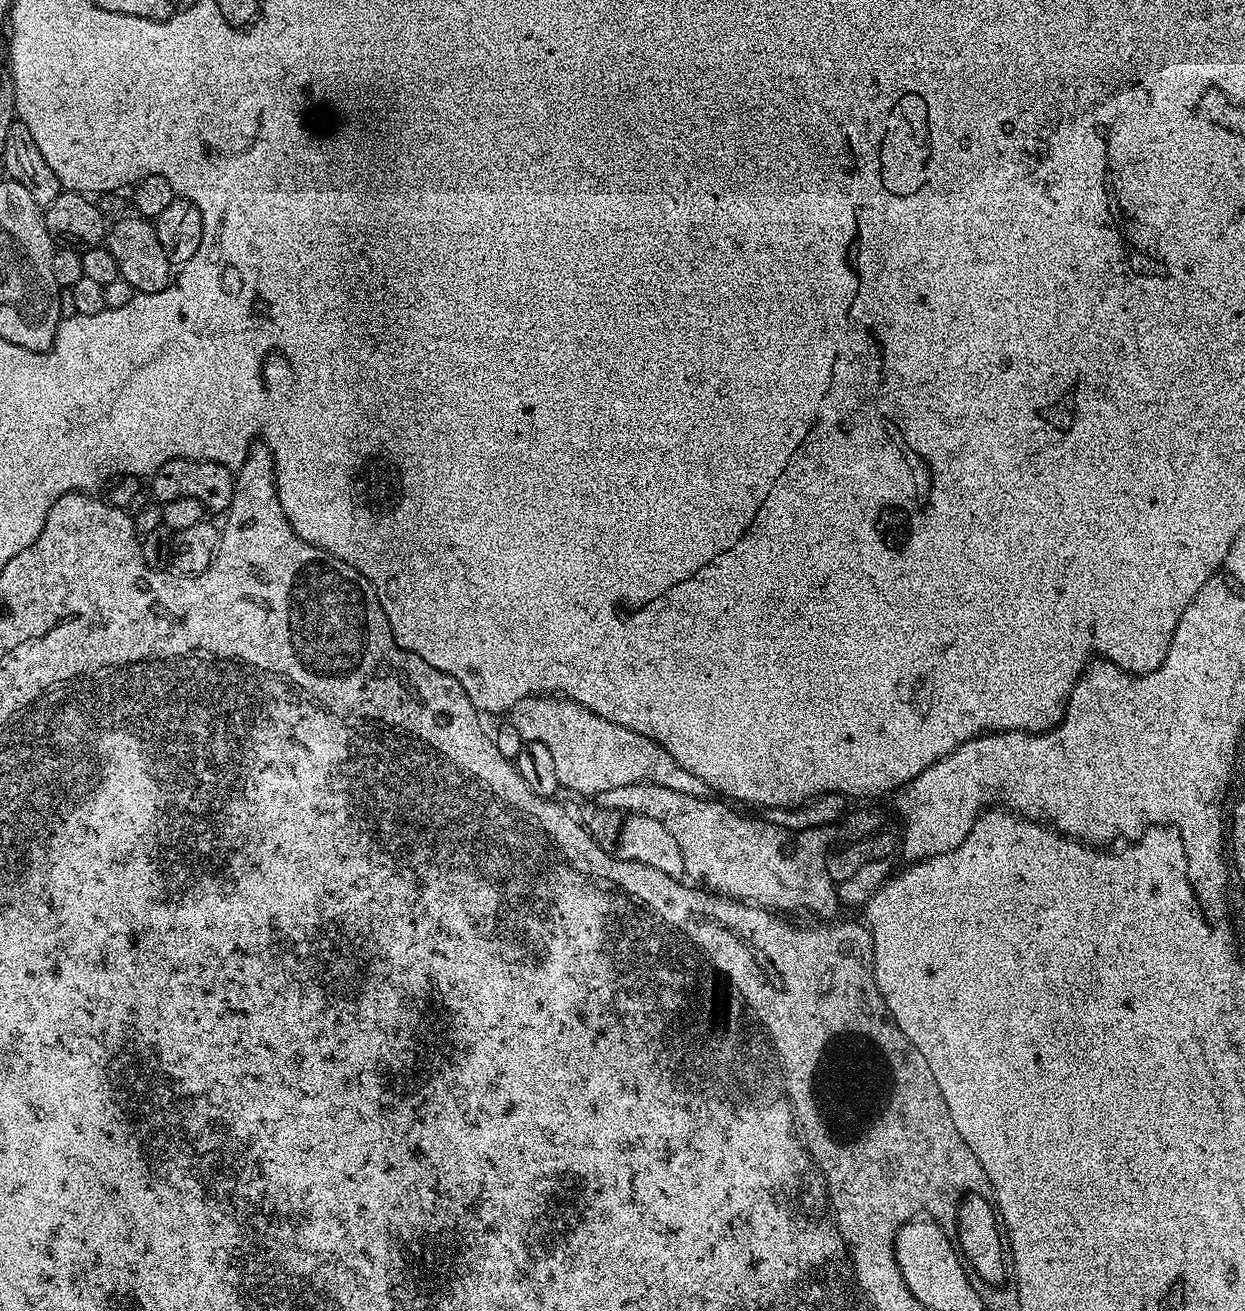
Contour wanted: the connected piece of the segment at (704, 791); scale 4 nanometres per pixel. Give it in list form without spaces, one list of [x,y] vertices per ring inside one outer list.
[[[533,694],[516,701],[516,705],[510,709],[510,716],[512,716],[512,728],[521,737],[524,742],[542,742],[546,746],[546,750],[550,750],[550,754],[554,758],[554,774],[558,774],[558,782],[560,788],[566,790],[569,788],[572,792],[577,792],[580,796],[592,796],[598,798],[606,790],[614,790],[618,786],[630,786],[631,784],[657,784],[658,786],[666,786],[670,790],[678,790],[682,794],[690,794],[691,796],[708,796],[710,789],[708,782],[702,778],[694,778],[694,774],[690,770],[682,770],[682,766],[678,766],[675,756],[668,753],[668,749],[660,745],[658,740],[651,740],[646,738],[643,732],[635,732],[630,730],[626,724],[615,724],[610,722],[604,716],[599,716],[597,712],[586,706],[582,706],[578,700],[570,700],[560,694]]]

